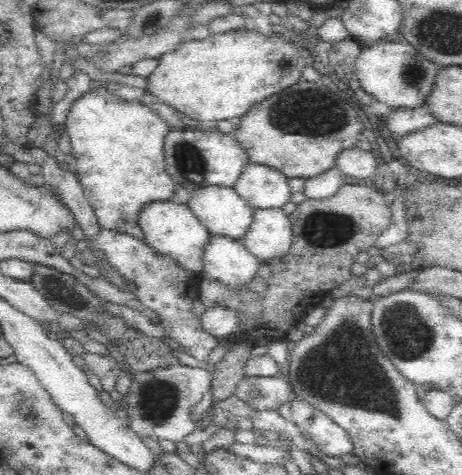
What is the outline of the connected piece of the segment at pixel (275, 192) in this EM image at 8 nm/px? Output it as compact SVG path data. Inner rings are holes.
M249 162L233 190L253 209L279 210L291 203L289 179L263 164Z

